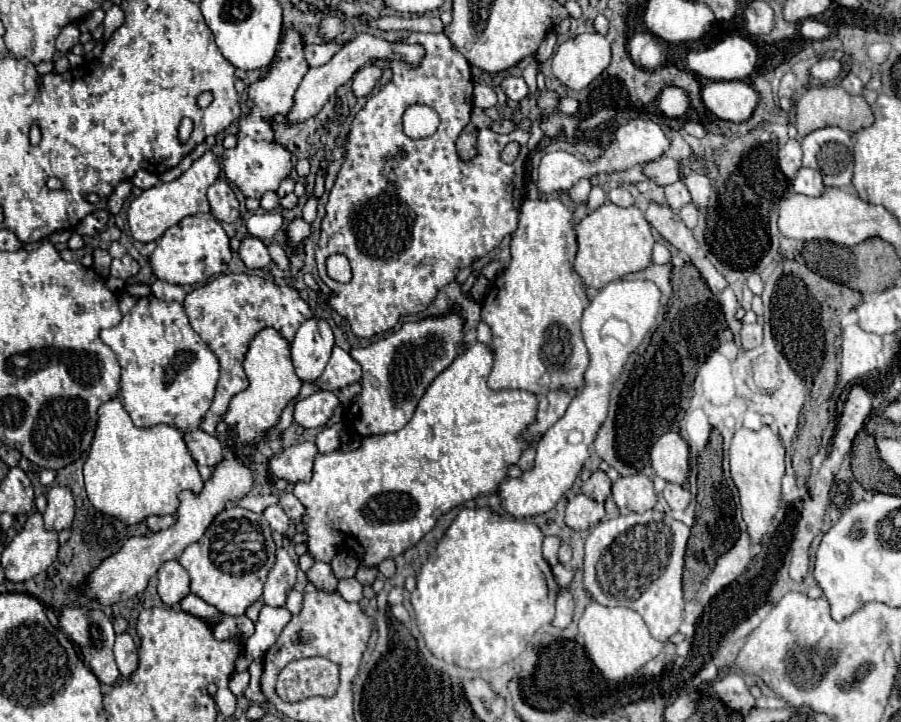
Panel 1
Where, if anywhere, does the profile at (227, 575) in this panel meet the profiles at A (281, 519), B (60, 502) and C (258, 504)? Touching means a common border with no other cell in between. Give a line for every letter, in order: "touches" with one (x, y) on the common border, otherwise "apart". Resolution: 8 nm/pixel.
A: touches (267, 522)
B: apart
C: touches (248, 509)

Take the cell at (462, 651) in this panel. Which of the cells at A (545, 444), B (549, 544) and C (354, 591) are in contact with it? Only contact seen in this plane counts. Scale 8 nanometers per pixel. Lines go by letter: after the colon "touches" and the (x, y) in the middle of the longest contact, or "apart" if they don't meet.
A: touches (516, 517)
B: touches (542, 553)
C: apart

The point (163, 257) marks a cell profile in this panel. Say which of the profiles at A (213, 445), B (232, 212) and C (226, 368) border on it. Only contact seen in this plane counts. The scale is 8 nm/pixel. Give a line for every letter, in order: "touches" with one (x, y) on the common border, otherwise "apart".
A: apart
B: touches (216, 219)
C: touches (208, 281)

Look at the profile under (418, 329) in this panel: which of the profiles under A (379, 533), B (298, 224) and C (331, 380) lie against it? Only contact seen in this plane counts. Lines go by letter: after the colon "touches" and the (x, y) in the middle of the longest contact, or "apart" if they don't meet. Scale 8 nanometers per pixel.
A: touches (418, 401)
B: apart
C: touches (357, 363)

